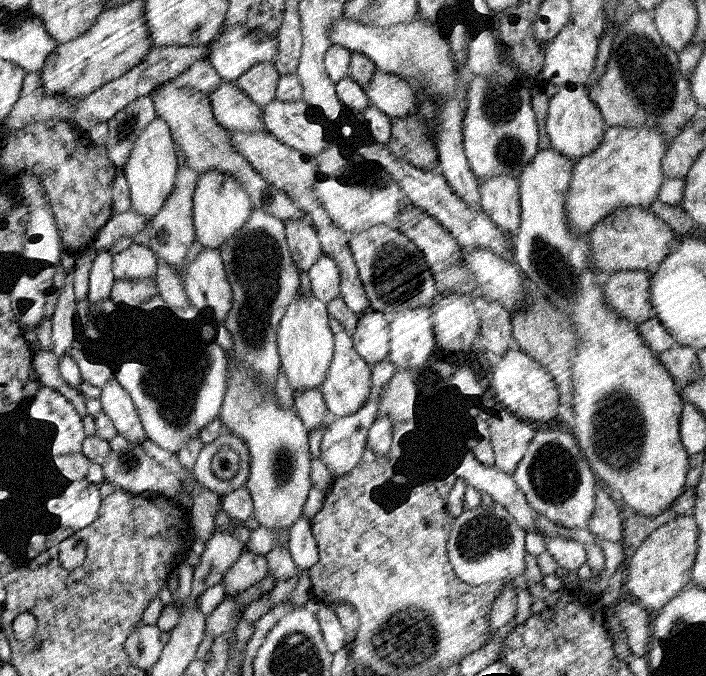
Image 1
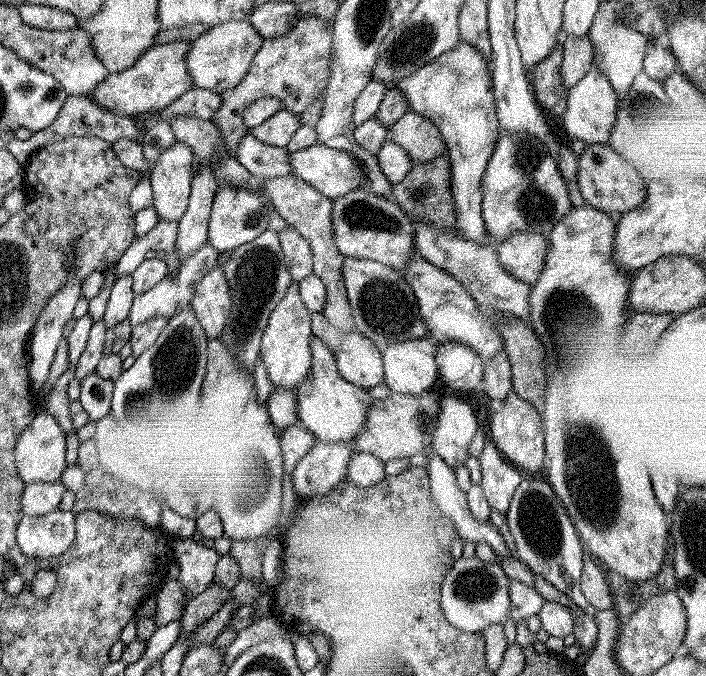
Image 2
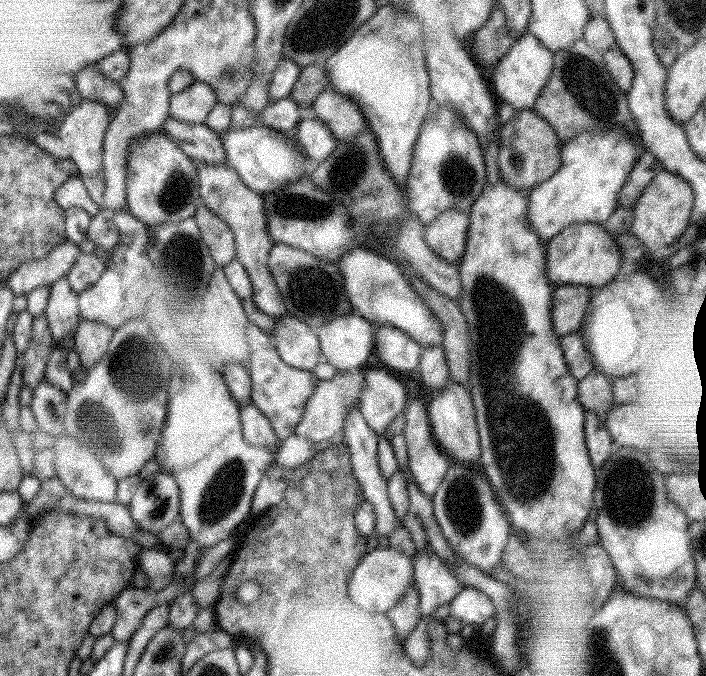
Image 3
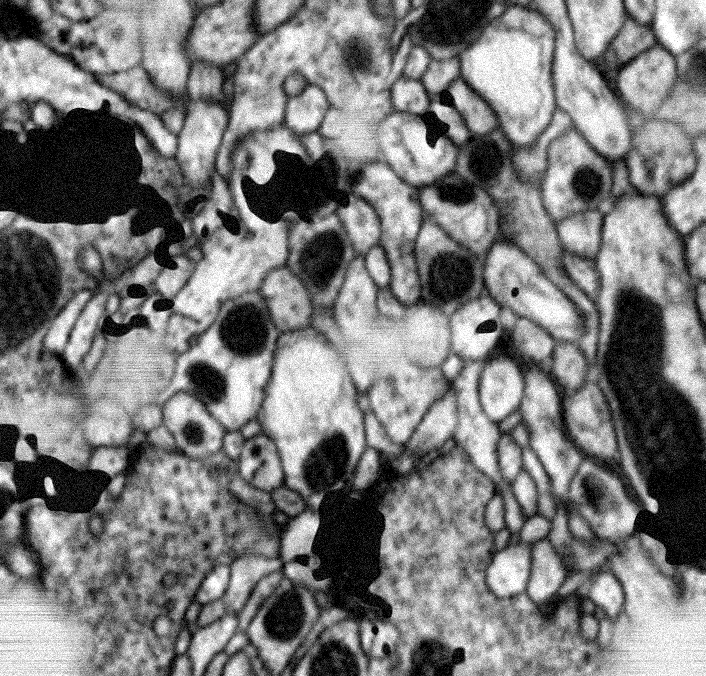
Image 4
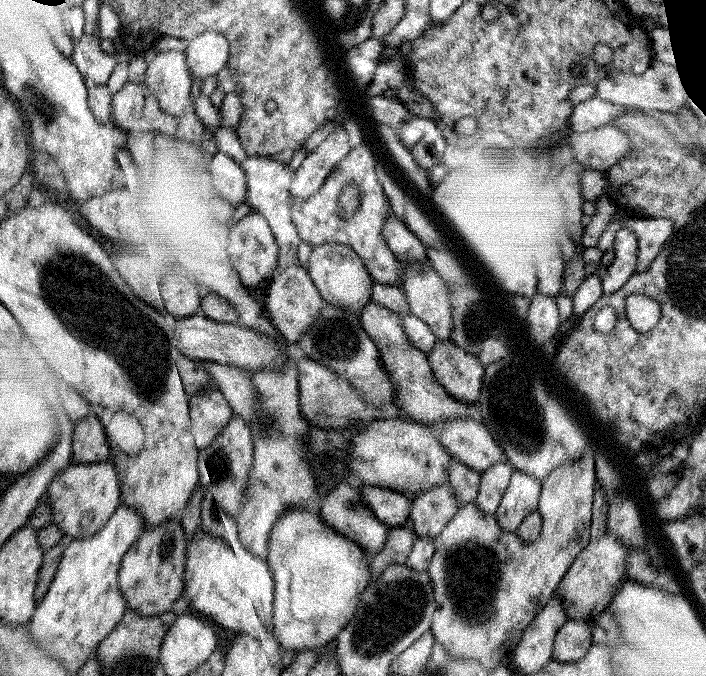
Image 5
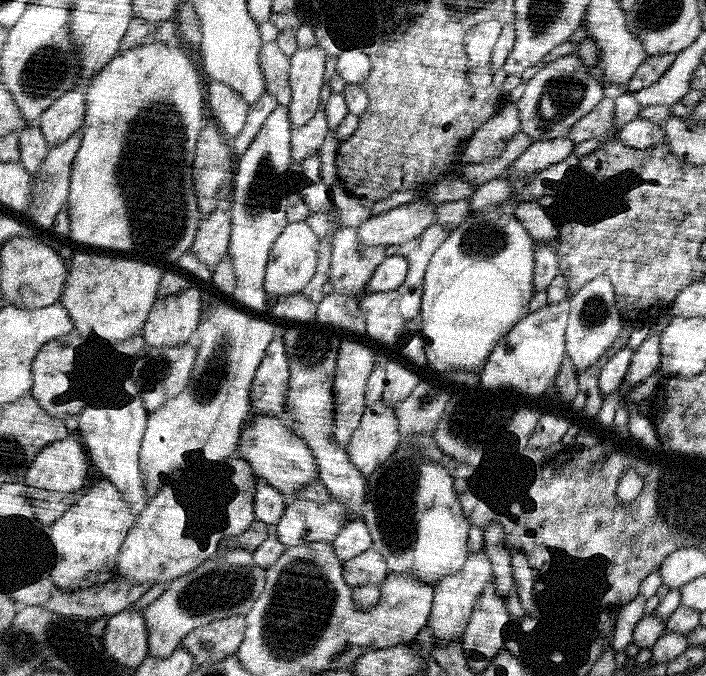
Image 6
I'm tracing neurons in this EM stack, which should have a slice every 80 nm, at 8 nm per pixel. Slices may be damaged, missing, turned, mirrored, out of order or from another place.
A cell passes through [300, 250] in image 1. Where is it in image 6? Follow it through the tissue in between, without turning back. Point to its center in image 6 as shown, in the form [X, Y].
[374, 439]

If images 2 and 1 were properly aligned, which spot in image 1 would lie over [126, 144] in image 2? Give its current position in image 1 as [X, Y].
[96, 118]

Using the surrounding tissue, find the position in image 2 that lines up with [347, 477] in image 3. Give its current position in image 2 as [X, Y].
[422, 499]

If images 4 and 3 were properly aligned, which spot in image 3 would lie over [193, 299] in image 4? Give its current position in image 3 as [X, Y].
[104, 299]

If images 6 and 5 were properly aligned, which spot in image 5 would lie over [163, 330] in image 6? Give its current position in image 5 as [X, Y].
[201, 421]

